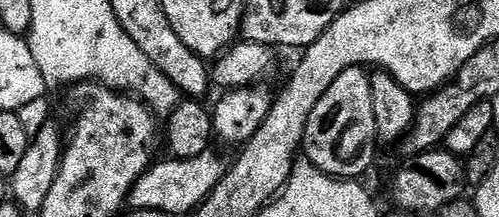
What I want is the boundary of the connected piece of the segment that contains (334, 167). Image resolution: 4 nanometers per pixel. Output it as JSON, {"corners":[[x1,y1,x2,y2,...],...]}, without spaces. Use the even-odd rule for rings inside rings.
{"corners":[[350,66,320,96,304,132,302,150,305,161,333,178,358,180,374,162,374,142,378,138,376,111,372,109,370,74,361,66]]}

